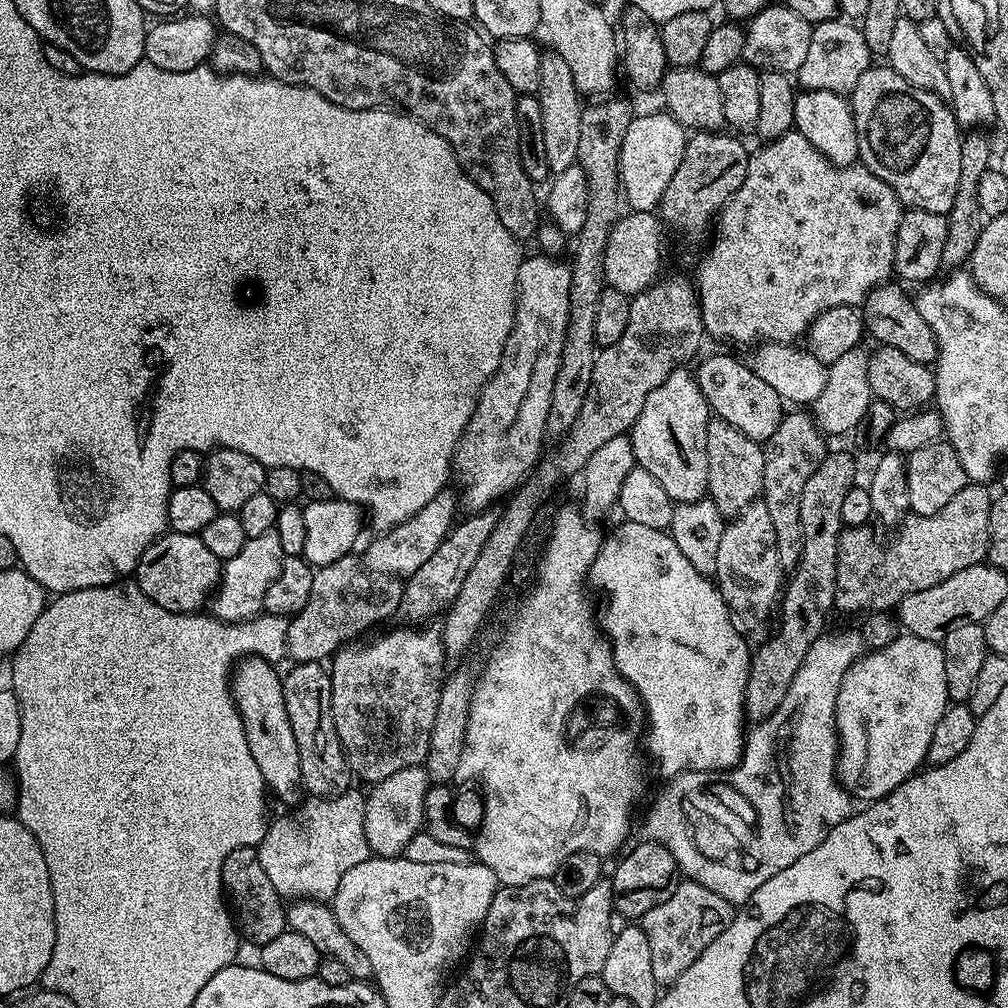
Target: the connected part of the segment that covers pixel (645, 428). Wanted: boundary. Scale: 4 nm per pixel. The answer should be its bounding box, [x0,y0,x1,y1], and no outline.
[630,367,710,504]

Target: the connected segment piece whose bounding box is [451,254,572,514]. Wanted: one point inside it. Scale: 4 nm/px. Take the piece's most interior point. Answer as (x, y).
(501, 445)

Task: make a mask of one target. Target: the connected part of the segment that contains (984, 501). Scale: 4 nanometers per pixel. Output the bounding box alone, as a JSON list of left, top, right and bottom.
[835,482,994,614]

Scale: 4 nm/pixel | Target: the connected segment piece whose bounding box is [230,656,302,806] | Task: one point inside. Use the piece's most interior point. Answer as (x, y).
(257, 689)

